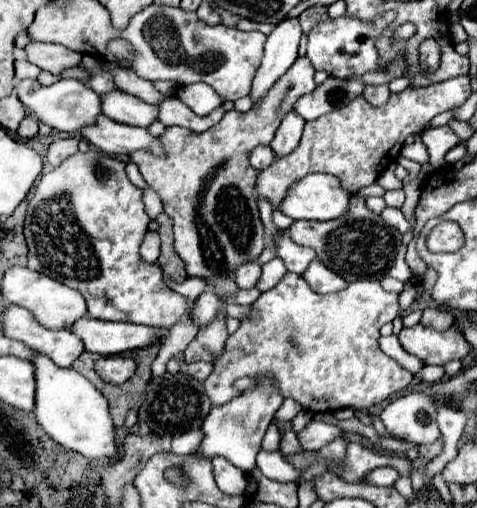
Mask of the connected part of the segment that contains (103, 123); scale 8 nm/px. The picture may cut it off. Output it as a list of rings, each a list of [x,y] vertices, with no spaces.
[[[100,115],[96,125],[84,127],[80,135],[106,155],[130,155],[132,151],[152,151],[156,157],[164,157],[164,147],[158,137],[150,135],[148,129],[116,123]]]

